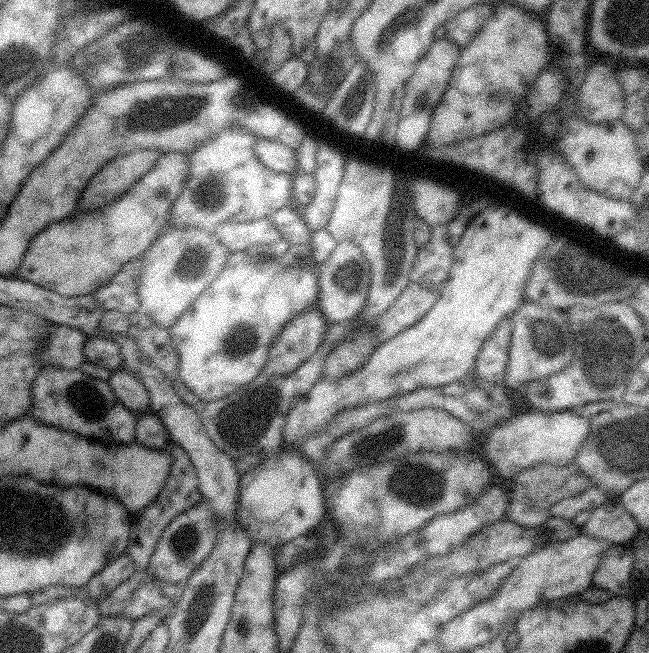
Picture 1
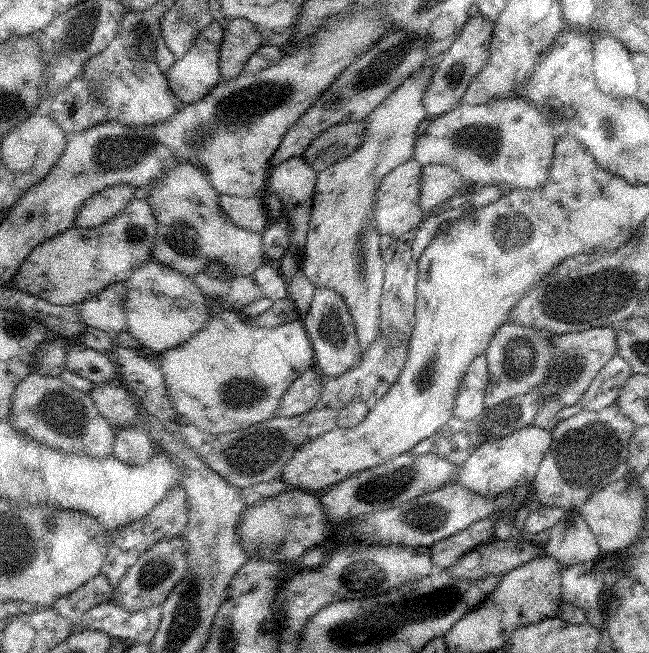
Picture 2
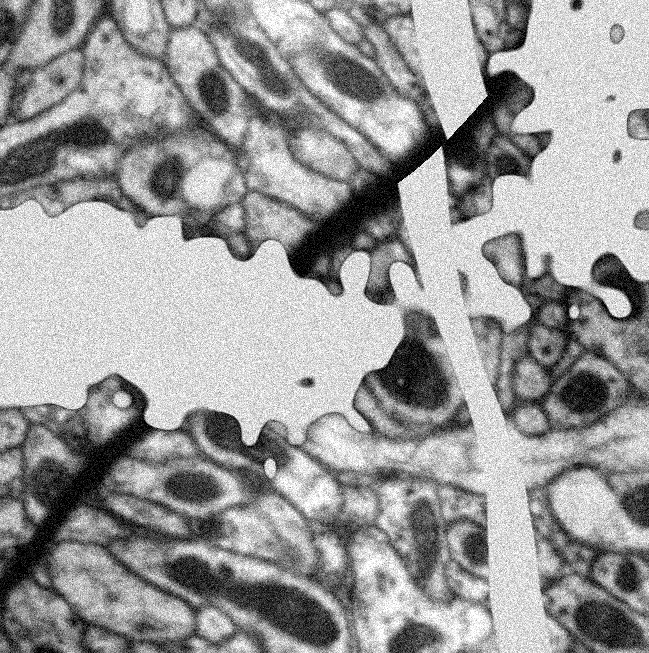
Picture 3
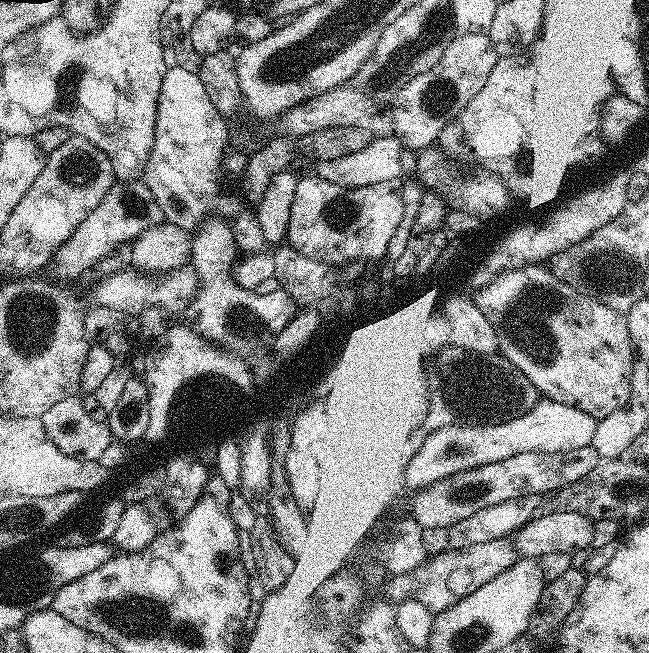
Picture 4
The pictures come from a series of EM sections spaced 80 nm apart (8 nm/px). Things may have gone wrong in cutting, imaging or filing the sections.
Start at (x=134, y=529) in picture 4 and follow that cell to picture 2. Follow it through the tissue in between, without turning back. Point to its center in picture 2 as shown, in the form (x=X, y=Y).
(x=141, y=628)

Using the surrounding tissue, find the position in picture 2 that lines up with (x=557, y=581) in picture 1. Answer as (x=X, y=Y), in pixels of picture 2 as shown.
(x=535, y=600)

